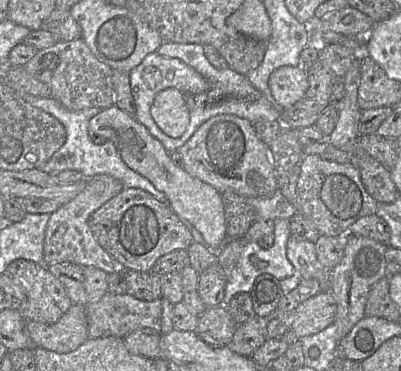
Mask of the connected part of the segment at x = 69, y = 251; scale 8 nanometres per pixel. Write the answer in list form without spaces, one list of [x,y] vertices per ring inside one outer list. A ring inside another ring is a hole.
[[[101,174],[87,178],[86,186],[81,193],[51,213],[45,230],[43,264],[49,267],[62,262],[71,262],[82,267],[95,267],[108,274],[125,274],[126,268],[99,245],[88,224],[90,215],[123,189],[122,182],[109,175]]]

